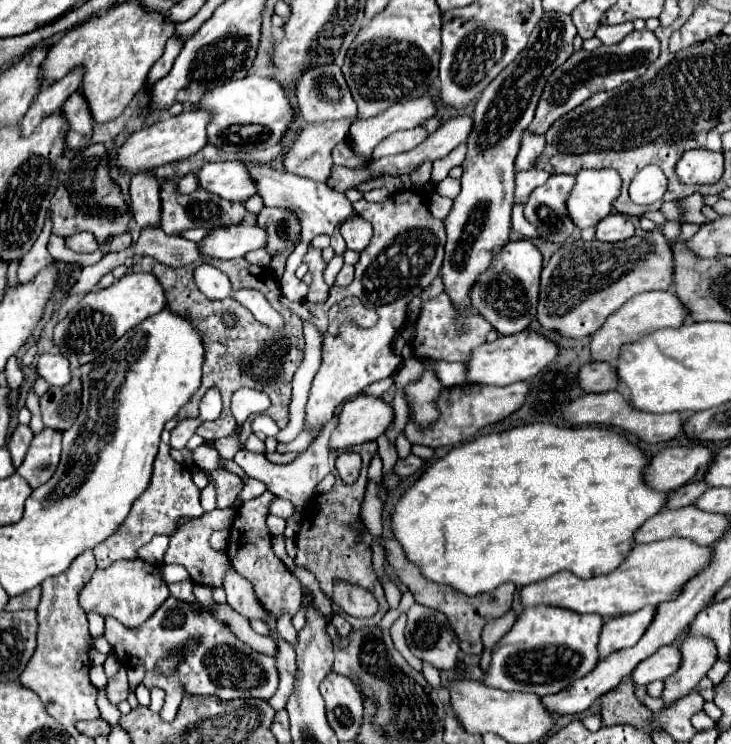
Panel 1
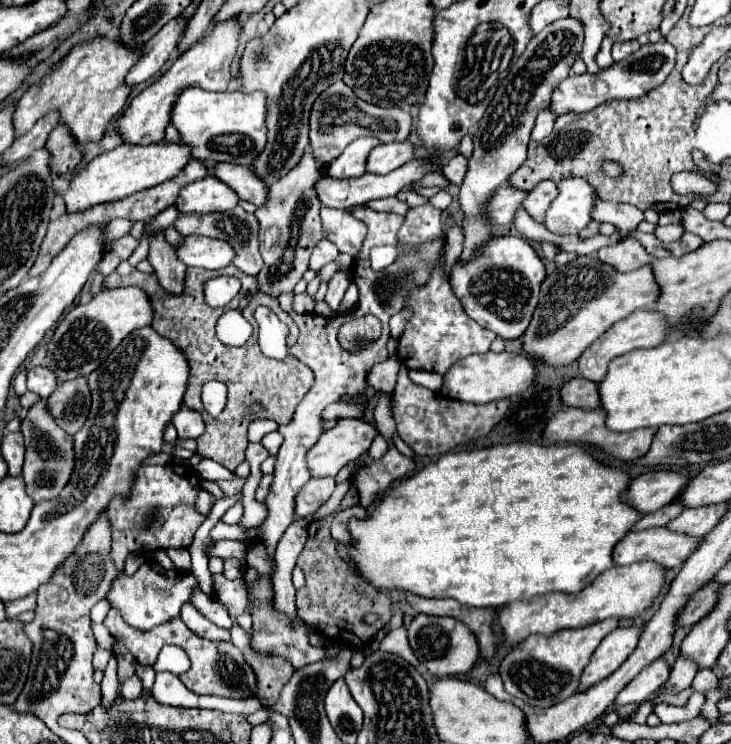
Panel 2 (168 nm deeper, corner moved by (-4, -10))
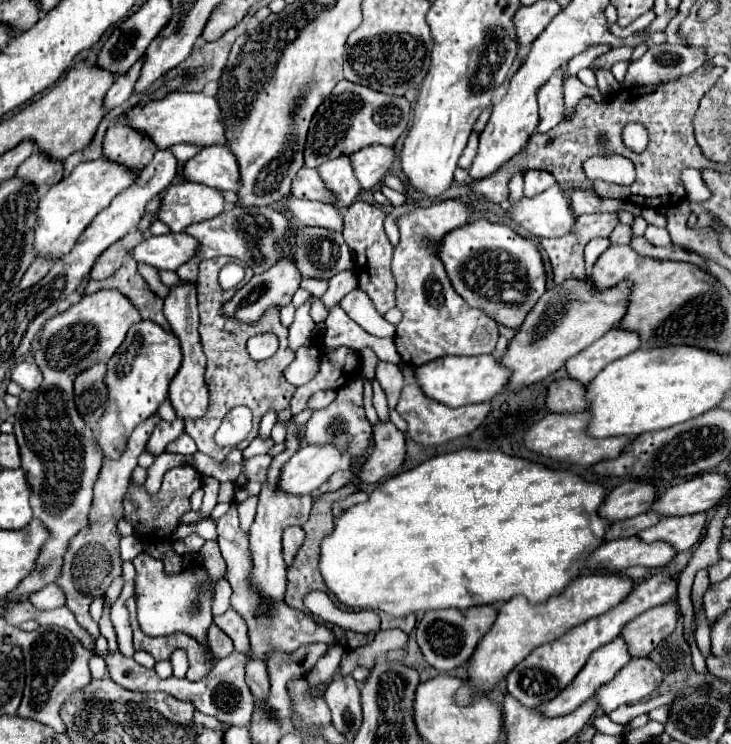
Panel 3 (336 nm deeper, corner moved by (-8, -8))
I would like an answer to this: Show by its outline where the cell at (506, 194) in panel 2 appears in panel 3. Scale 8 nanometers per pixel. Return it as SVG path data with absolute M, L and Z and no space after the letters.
M460 200L432 202L428 208L416 208L396 218L400 244L394 248L392 272L396 278L396 306L402 310L402 322L396 326L394 344L408 366L420 366L440 356L480 356L492 354L498 342L498 324L464 302L452 288L440 260L432 258L426 244L440 240L444 232L466 224L472 210Z

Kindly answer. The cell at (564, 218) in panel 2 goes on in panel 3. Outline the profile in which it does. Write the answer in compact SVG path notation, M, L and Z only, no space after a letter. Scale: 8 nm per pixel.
M554 184L540 196L520 198L508 208L512 222L538 238L556 238L572 230L576 216L568 208L566 194Z

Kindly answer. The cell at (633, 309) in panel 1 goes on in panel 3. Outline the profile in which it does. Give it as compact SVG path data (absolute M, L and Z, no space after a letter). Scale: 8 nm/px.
M618 328L608 330L600 340L578 352L576 356L566 360L566 372L570 378L590 384L594 376L616 358L622 358L640 348L640 340L632 336L632 332L620 332Z

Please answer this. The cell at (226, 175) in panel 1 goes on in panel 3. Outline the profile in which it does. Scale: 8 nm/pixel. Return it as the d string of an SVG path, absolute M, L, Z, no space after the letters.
M182 182L166 190L158 220L164 222L170 232L184 232L190 224L216 218L222 210L224 198L220 190Z

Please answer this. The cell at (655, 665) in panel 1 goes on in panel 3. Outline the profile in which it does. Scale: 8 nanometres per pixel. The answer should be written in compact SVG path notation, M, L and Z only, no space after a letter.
M650 658L630 660L610 682L596 690L598 706L608 714L622 704L634 704L648 698L662 680L662 670Z

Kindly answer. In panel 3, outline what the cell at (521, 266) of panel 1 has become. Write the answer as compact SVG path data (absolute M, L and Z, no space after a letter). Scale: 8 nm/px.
M480 218L472 224L454 228L440 240L436 256L444 264L454 290L470 306L480 308L484 314L508 328L520 328L526 314L546 290L540 252L530 240L518 236L504 224Z

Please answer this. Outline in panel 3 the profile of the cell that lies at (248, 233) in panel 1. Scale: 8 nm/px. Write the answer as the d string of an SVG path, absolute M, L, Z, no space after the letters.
M184 232L150 236L130 252L136 262L154 266L156 270L178 270L194 254L196 240Z

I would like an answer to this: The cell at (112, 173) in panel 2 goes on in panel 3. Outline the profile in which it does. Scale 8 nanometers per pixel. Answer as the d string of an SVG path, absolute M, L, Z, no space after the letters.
M98 158L92 162L82 162L72 170L70 176L62 178L58 184L54 184L38 202L36 216L38 222L34 226L34 252L38 258L64 258L80 238L80 234L88 228L92 218L108 208L112 198L128 188L132 180L136 178L136 172L128 168L120 168L120 164Z

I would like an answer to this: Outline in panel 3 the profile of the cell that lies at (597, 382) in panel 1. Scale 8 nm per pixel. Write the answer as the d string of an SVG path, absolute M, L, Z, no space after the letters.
M562 378L554 380L548 386L546 394L546 410L548 412L584 412L586 400L584 400L584 386L578 380L572 378Z

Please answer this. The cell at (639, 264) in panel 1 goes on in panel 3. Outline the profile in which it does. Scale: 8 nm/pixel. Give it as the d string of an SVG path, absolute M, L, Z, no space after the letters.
M568 280L568 284L560 284L560 288L552 286L544 292L544 296L536 302L536 306L528 312L524 324L510 340L508 350L500 358L500 364L510 368L510 380L506 384L508 390L516 392L530 384L542 382L546 376L564 366L564 360L578 354L600 336L604 336L616 322L624 316L628 304L628 284L620 284L610 288L608 292L590 294L588 280L584 284L576 284L576 280Z

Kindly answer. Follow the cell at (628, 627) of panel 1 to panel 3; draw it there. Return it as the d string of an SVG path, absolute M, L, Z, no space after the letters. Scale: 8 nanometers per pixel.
M620 636L614 638L588 658L588 664L584 664L576 680L572 680L572 684L568 684L568 688L564 688L564 692L560 692L556 700L540 704L536 706L536 710L544 716L564 716L574 712L580 704L584 704L588 698L594 696L600 684L612 680L612 676L616 676L616 672L624 664L628 664L628 660L630 656L624 640Z

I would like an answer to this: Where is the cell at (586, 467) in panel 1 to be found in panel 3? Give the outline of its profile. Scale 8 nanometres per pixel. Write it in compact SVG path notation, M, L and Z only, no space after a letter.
M458 450L450 454L434 456L412 470L400 472L386 482L378 484L366 502L354 504L342 512L342 516L334 522L334 530L322 540L320 544L320 572L328 586L328 590L338 596L338 600L350 608L370 608L382 610L394 618L402 618L406 614L426 612L426 610L440 610L440 608L458 608L466 610L470 606L480 604L496 604L506 602L514 596L526 596L532 604L548 600L556 592L562 592L572 578L578 576L578 570L584 570L584 562L588 552L596 550L604 542L604 530L608 530L610 522L598 516L598 506L602 504L606 490L600 484L584 482L580 476L572 472L558 472L546 468L538 462L530 462L524 458L508 456L504 452L494 450Z

